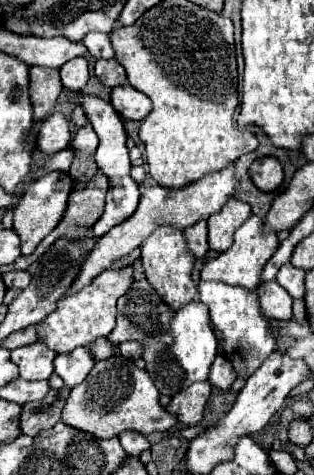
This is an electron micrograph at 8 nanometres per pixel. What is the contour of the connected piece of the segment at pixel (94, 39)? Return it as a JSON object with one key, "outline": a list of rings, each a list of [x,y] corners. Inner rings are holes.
{"outline":[[[90,32],[84,36],[82,44],[94,58],[114,58],[114,50],[110,46],[110,36],[102,32]]]}

